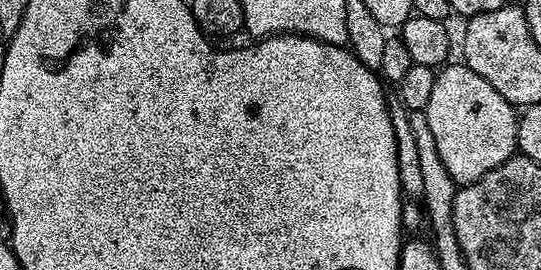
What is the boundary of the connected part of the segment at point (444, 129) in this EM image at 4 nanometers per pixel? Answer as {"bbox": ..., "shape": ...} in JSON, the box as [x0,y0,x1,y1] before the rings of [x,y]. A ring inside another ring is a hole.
{"bbox":[425,62,519,186],"shape":[[[449,62],[437,72],[431,99],[425,107],[427,124],[435,138],[439,158],[458,186],[479,182],[483,174],[495,170],[517,152],[517,122],[519,112],[514,105],[479,78],[464,62]]]}

